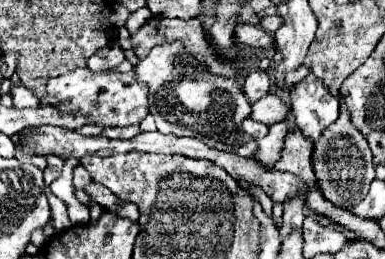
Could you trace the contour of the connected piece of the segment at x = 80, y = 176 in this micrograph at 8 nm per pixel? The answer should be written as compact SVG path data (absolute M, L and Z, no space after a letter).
M79 164L73 171L73 185L76 189L84 189L88 183L92 182L88 171L81 171L81 164Z

